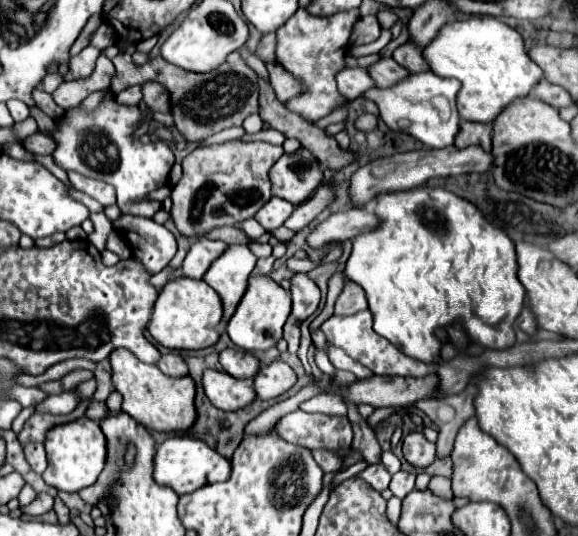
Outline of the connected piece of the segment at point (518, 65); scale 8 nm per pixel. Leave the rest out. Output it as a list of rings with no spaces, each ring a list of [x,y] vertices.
[[[495,17],[445,23],[439,35],[425,47],[423,57],[435,75],[461,81],[457,109],[465,121],[493,123],[507,105],[529,97],[533,87],[543,79],[543,69],[527,57],[523,37]]]

